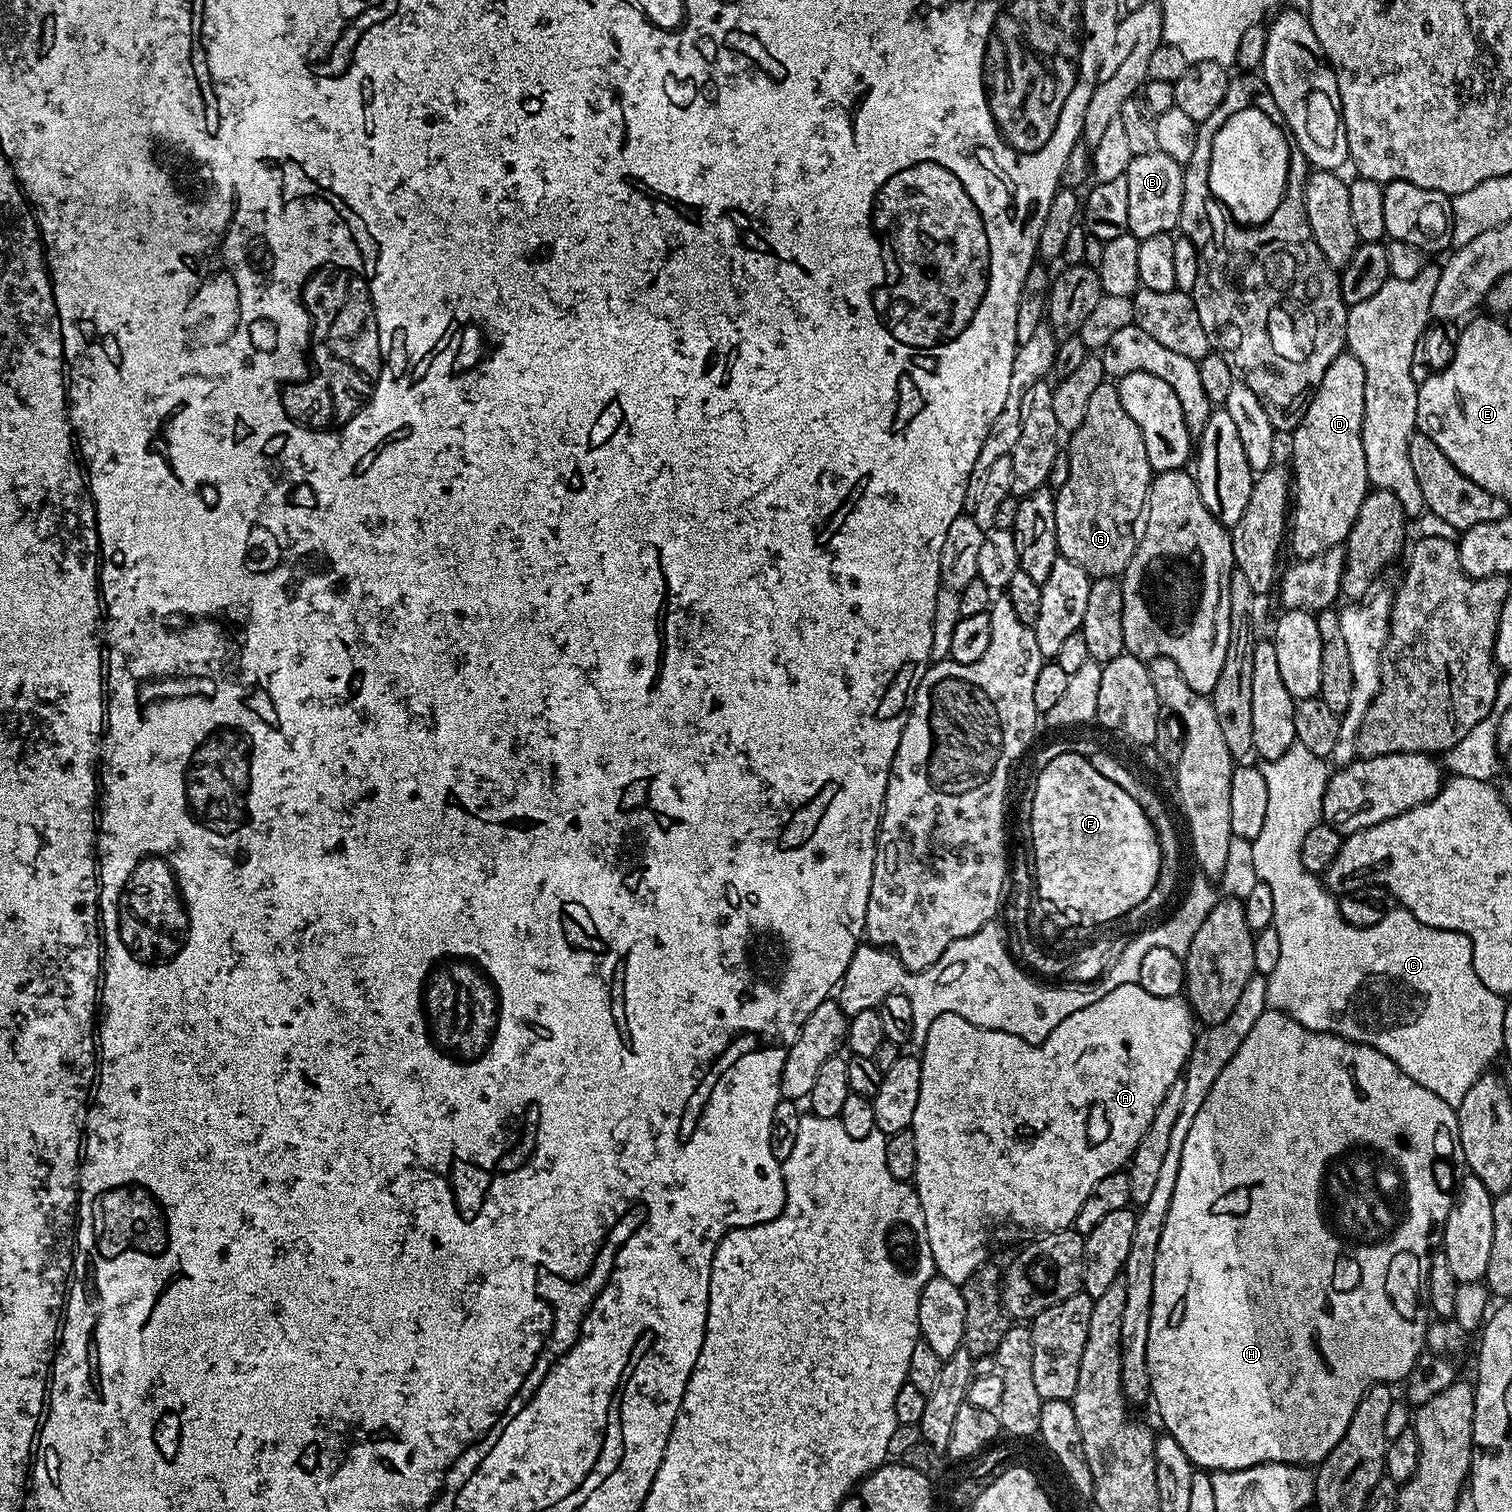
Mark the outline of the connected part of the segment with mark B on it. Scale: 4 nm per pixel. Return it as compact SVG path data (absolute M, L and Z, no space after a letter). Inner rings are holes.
M1155 152L1134 156L1124 173L1128 188L1128 232L1139 241L1154 238L1154 234L1175 233L1184 215L1185 169L1167 154Z

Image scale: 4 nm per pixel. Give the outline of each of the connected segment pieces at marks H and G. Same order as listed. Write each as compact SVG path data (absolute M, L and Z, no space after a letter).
M1265 1010L1265 1012L1263 1012L1263 1013L1262 1013L1262 1015L1261 1015L1261 1016L1260 1016L1260 1017L1259 1017L1259 1018L1258 1018L1258 1022L1257 1022L1257 1023L1256 1023L1256 1025L1255 1025L1255 1026L1254 1026L1254 1030L1250 1030L1250 1034L1246 1034L1246 1038L1245 1038L1245 1039L1244 1039L1244 1041L1243 1041L1243 1042L1242 1042L1242 1046L1238 1046L1238 1050L1237 1050L1237 1051L1236 1051L1236 1053L1235 1053L1235 1054L1234 1054L1234 1058L1230 1058L1230 1062L1229 1062L1229 1063L1228 1063L1228 1065L1227 1065L1227 1066L1225 1066L1225 1067L1224 1067L1224 1069L1223 1069L1223 1070L1222 1070L1222 1074L1218 1074L1218 1082L1214 1082L1214 1086L1213 1086L1213 1087L1212 1087L1212 1089L1211 1089L1211 1090L1210 1090L1210 1094L1206 1094L1206 1102L1202 1102L1202 1110L1198 1110L1198 1114L1197 1114L1197 1116L1196 1116L1196 1117L1195 1117L1195 1118L1194 1118L1194 1126L1190 1126L1190 1134L1186 1134L1186 1146L1182 1146L1182 1166L1178 1166L1178 1183L1177 1183L1177 1184L1175 1184L1175 1186L1174 1186L1174 1198L1170 1198L1170 1214L1166 1214L1166 1222L1165 1222L1165 1223L1164 1223L1164 1225L1163 1225L1163 1226L1162 1226L1162 1242L1158 1242L1158 1258L1154 1258L1154 1298L1153 1298L1153 1299L1152 1299L1152 1305L1151 1305L1151 1306L1150 1306L1150 1338L1149 1338L1149 1339L1148 1339L1148 1341L1147 1341L1147 1342L1146 1342L1146 1362L1147 1362L1147 1363L1148 1363L1148 1377L1149 1377L1149 1378L1150 1378L1150 1386L1151 1386L1151 1387L1152 1387L1152 1395L1151 1395L1151 1397L1150 1397L1150 1400L1151 1400L1151 1403L1153 1403L1153 1402L1154 1402L1154 1403L1156 1403L1156 1412L1157 1412L1157 1414L1158 1414L1158 1415L1160 1415L1160 1420L1161 1420L1161 1422L1162 1422L1162 1423L1164 1423L1164 1428L1163 1428L1163 1431L1164 1431L1164 1432L1165 1432L1165 1433L1167 1433L1167 1435L1169 1435L1169 1436L1172 1436L1172 1437L1173 1437L1173 1438L1174 1438L1174 1442L1178 1442L1178 1446L1182 1446L1182 1450L1186 1450L1186 1458L1190 1458L1190 1462L1191 1462L1191 1463L1192 1463L1192 1464L1193 1464L1193 1465L1194 1465L1194 1466L1195 1466L1195 1467L1196 1467L1196 1468L1197 1468L1197 1469L1200 1469L1200 1470L1203 1470L1203 1471L1204 1471L1204 1472L1205 1472L1205 1473L1208 1473L1208 1474L1211 1474L1211 1473L1214 1473L1214 1472L1237 1472L1237 1471L1238 1471L1238 1470L1246 1470L1246 1469L1247 1469L1247 1468L1249 1468L1249 1467L1250 1467L1250 1466L1258 1466L1258 1465L1259 1465L1259 1464L1299 1464L1299 1465L1301 1465L1301 1466L1316 1466L1316 1465L1319 1465L1319 1463L1320 1463L1320 1461L1322 1461L1322 1460L1324 1460L1324 1459L1325 1459L1325 1458L1326 1458L1326 1457L1327 1457L1327 1456L1328 1456L1328 1455L1329 1455L1329 1454L1330 1454L1330 1450L1334 1450L1334 1446L1338 1446L1338 1442L1339 1442L1339 1441L1340 1441L1340 1439L1341 1439L1341 1438L1342 1438L1342 1434L1346 1434L1346 1426L1350 1426L1350 1418L1354 1418L1354 1410L1355 1410L1355 1409L1356 1409L1356 1407L1357 1407L1357 1406L1358 1406L1358 1402L1359 1402L1359 1401L1360 1401L1360 1399L1361 1399L1361 1398L1363 1398L1363 1396L1364 1396L1364 1393L1365 1393L1365 1392L1367 1392L1367 1391L1368 1391L1368 1389L1369 1389L1369 1388L1371 1388L1371 1387L1372 1387L1372 1385L1374 1385L1374 1384L1386 1384L1386 1385L1389 1385L1389 1386L1392 1386L1392 1385L1395 1385L1395 1383L1394 1383L1394 1382L1395 1382L1395 1380L1400 1380L1400 1381L1399 1381L1399 1382L1404 1382L1404 1381L1407 1381L1407 1378L1408 1378L1408 1375L1409 1375L1409 1374L1410 1374L1410 1370L1411 1370L1411 1369L1412 1369L1412 1367L1413 1367L1413 1366L1414 1366L1414 1362L1418 1362L1418 1358L1419 1358L1419 1357L1420 1357L1420 1356L1421 1356L1421 1354L1422 1354L1422 1353L1423 1353L1423 1352L1424 1352L1424 1351L1425 1351L1425 1348L1426 1348L1426 1345L1425 1345L1425 1342L1424 1342L1424 1339L1425 1339L1425 1338L1426 1338L1426 1334L1427 1334L1427 1333L1428 1333L1428 1325L1429 1325L1429 1323L1430 1323L1430 1312L1429 1312L1429 1309L1428 1309L1428 1308L1427 1308L1427 1307L1426 1307L1426 1300L1425 1300L1425 1297L1424 1297L1424 1296L1423 1296L1423 1295L1422 1295L1422 1293L1423 1293L1423 1292L1424 1292L1424 1291L1425 1291L1425 1288L1426 1288L1426 1285L1427 1285L1427 1282L1428 1282L1428 1259L1429 1259L1429 1256L1430 1256L1430 1253L1431 1253L1431 1252L1432 1252L1432 1251L1433 1251L1433 1248L1434 1248L1434 1245L1432 1245L1432 1228L1436 1228L1436 1229L1439 1229L1439 1228L1440 1228L1440 1227L1441 1227L1441 1225L1443 1225L1443 1223L1444 1223L1444 1219L1445 1219L1445 1218L1446 1218L1446 1217L1448 1217L1448 1215L1449 1215L1449 1214L1450 1214L1450 1210L1451 1210L1451 1209L1452 1209L1452 1202L1453 1202L1453 1199L1454 1199L1454 1196L1453 1196L1453 1192L1454 1192L1454 1180L1453 1180L1453 1184L1452 1184L1452 1155L1453 1155L1453 1156L1454 1156L1454 1157L1455 1157L1455 1156L1456 1156L1456 1155L1457 1155L1457 1152L1458 1152L1458 1141L1457 1141L1457 1138L1456 1138L1456 1133L1455 1133L1455 1131L1456 1131L1456 1110L1455 1110L1455 1107L1452 1107L1452 1106L1446 1106L1446 1105L1445 1105L1445 1104L1443 1104L1443 1103L1442 1103L1442 1101L1440 1101L1440 1100L1438 1100L1438 1099L1437 1099L1437 1098L1436 1098L1436 1096L1435 1096L1435 1094L1433 1094L1433 1092L1428 1092L1428 1091L1427 1091L1427 1090L1426 1090L1426 1086L1422 1086L1422 1085L1421 1085L1421 1084L1413 1084L1413 1083L1412 1083L1412 1080L1411 1080L1411 1078L1410 1078L1410 1077L1409 1077L1409 1076L1405 1076L1405 1075L1404 1075L1404 1071L1402 1071L1402 1069L1400 1069L1400 1068L1397 1068L1397 1067L1396 1067L1396 1062L1395 1062L1395 1061L1394 1061L1394 1060L1391 1060L1391 1059L1390 1059L1390 1058L1386 1058L1386 1054L1382 1054L1382 1053L1381 1053L1381 1052L1379 1052L1379 1050L1378 1050L1378 1049L1376 1049L1376 1048L1373 1048L1373 1047L1372 1047L1372 1045L1370 1045L1370 1044L1357 1044L1357 1043L1356 1043L1356 1041L1355 1041L1355 1039L1352 1039L1352 1038L1345 1038L1345 1037L1344 1037L1344 1036L1343 1036L1343 1035L1340 1035L1340 1034L1333 1034L1333 1033L1332 1033L1332 1032L1331 1032L1331 1031L1328 1031L1328 1030L1320 1030L1320 1031L1317 1031L1317 1032L1315 1032L1315 1031L1313 1031L1313 1029L1310 1029L1310 1028L1303 1028L1303 1026L1302 1026L1302 1025L1300 1025L1300 1021L1298 1021L1298 1020L1291 1020L1291 1019L1290 1019L1290 1018L1289 1018L1289 1016L1287 1016L1287 1015L1286 1015L1286 1013L1285 1013L1285 1012L1277 1012L1277 1011L1275 1011L1275 1010Z
M1105 382L1094 390L1090 403L1086 406L1086 418L1082 418L1082 426L1071 433L1069 444L1066 444L1068 473L1066 482L1055 489L1056 509L1056 551L1061 557L1088 572L1089 577L1119 577L1124 567L1130 562L1138 543L1137 533L1132 527L1141 519L1148 503L1148 488L1154 475L1150 466L1150 458L1146 458L1146 442L1142 442L1142 430L1126 409L1122 406L1122 398L1118 398L1116 384Z

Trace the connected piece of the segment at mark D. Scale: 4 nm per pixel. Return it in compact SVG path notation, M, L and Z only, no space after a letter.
M1345 350L1330 362L1326 374L1322 374L1322 382L1311 393L1308 407L1304 409L1304 416L1300 420L1300 425L1293 428L1290 433L1292 439L1292 464L1290 471L1294 481L1294 511L1290 516L1290 548L1292 544L1293 557L1305 560L1311 556L1322 554L1326 550L1343 545L1348 539L1350 530L1358 518L1358 510L1364 501L1364 495L1370 490L1368 475L1366 474L1366 450L1362 450L1362 418L1364 417L1364 407L1366 406L1366 370L1362 370L1362 362L1354 358L1352 353Z

